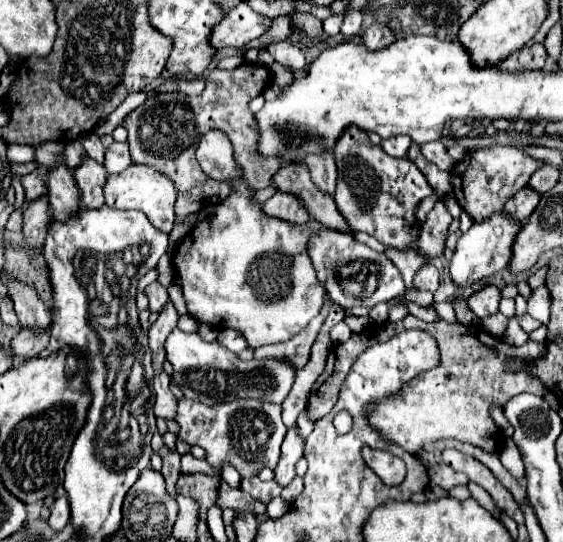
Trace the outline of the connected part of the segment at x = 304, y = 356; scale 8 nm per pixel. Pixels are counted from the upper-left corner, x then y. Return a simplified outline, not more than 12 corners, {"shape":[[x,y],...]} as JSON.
{"shape":[[327,302],[317,318],[295,338],[257,348],[255,360],[285,358],[303,368],[311,344],[331,308]]}

